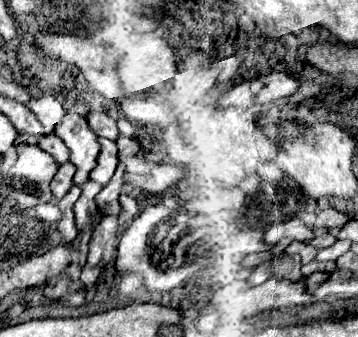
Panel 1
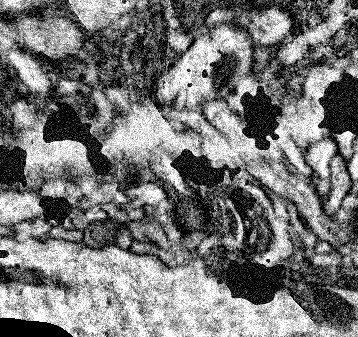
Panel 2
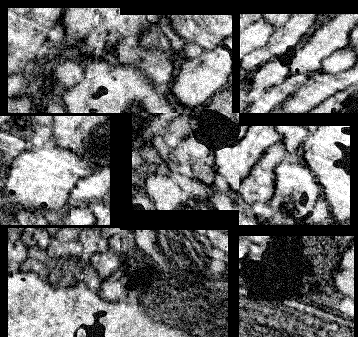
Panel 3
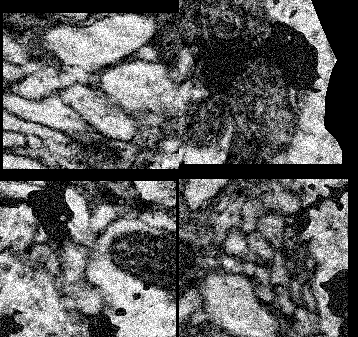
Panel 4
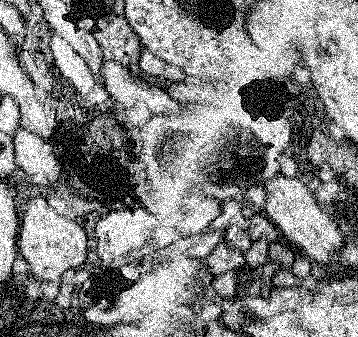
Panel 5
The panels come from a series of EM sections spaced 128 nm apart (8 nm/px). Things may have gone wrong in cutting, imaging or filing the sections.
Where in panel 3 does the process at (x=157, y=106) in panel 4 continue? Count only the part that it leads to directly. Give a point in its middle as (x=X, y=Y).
(x=296, y=186)

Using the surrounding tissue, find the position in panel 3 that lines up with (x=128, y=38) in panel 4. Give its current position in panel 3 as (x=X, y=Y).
(x=332, y=215)

